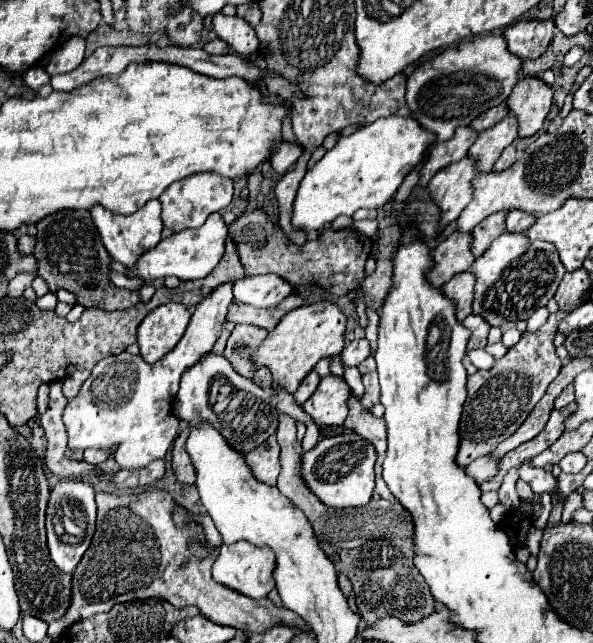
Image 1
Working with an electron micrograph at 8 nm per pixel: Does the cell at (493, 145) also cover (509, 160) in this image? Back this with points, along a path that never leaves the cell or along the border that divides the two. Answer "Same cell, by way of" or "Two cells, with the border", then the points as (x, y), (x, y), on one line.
Two cells, with the border (492, 171), (495, 162), (497, 162), (499, 156), (501, 156), (501, 154), (503, 153), (503, 150), (507, 146), (510, 146), (512, 143), (515, 143)

